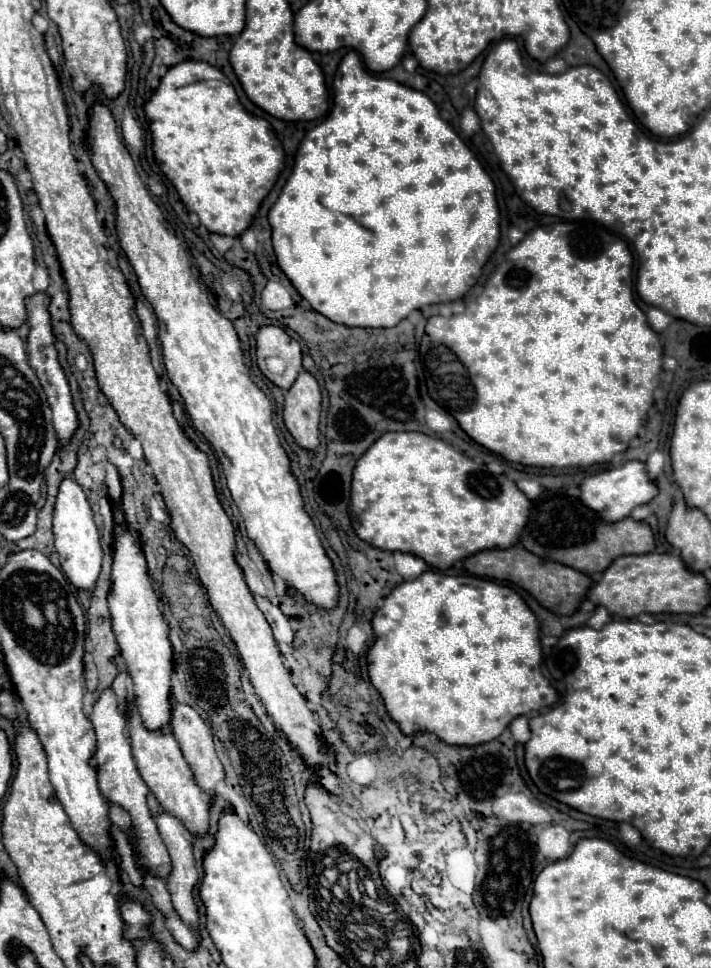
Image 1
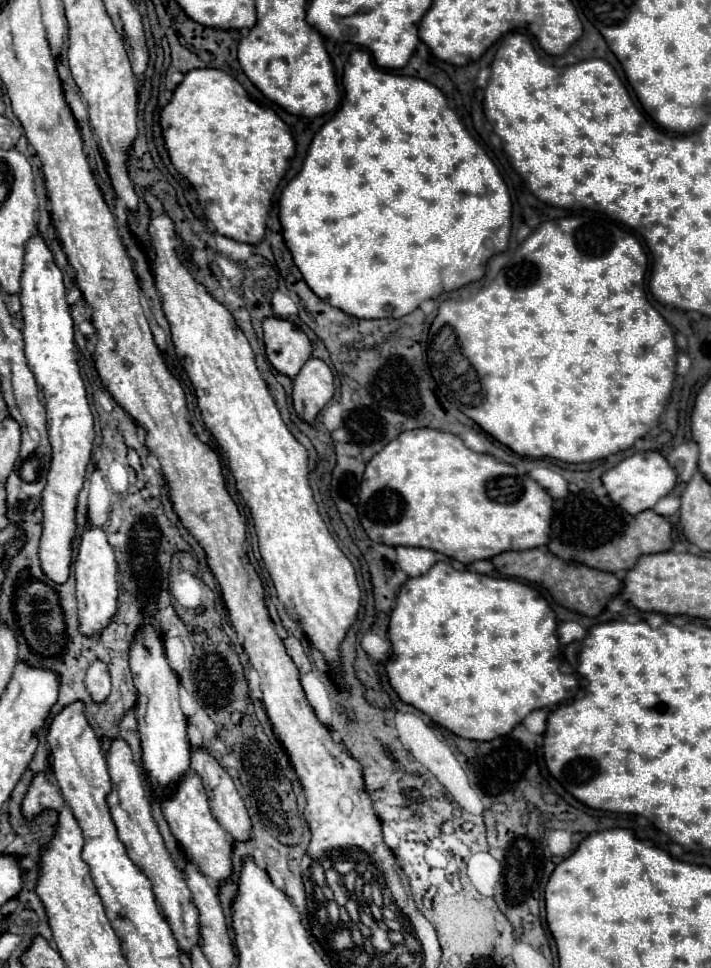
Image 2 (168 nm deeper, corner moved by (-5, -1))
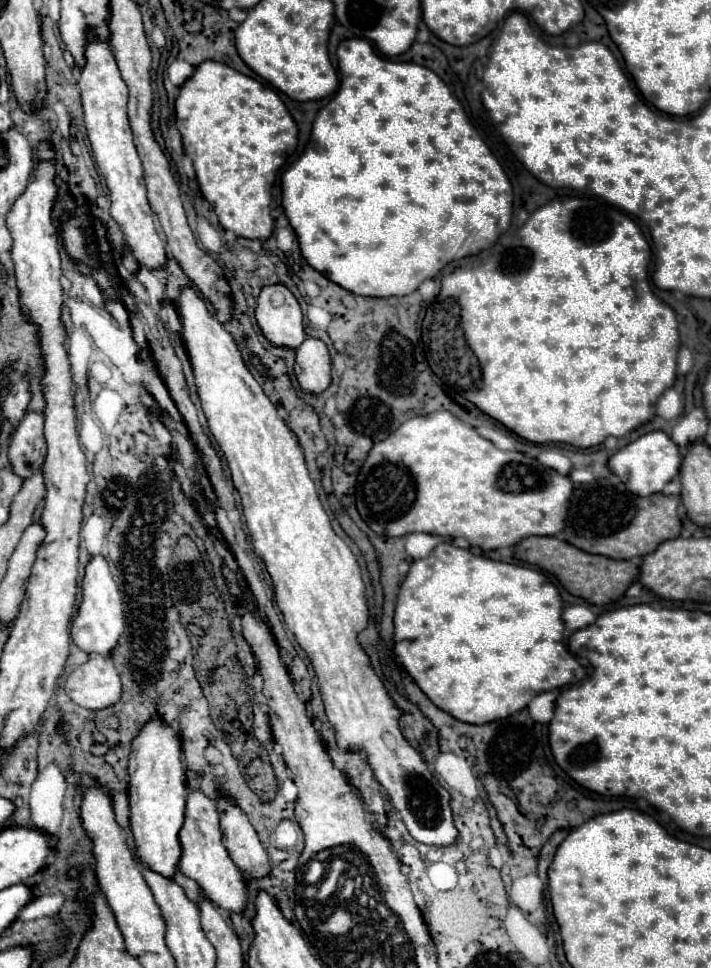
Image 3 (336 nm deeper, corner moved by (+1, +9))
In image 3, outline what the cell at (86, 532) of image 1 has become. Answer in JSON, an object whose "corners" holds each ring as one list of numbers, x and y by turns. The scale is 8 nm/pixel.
{"corners":[[91,557,87,565,87,573,83,579,83,599,79,605,79,613,71,627,71,639,73,643,85,651,85,653,99,653,105,657,111,657,111,651,119,645,119,639,123,635,123,597,119,591,119,585,109,573,109,565,105,557]]}

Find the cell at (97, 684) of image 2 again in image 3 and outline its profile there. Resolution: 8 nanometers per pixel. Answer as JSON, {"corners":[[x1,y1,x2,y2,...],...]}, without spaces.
{"corners":[[89,655,87,663,67,675,65,693,85,709,105,709,119,703,121,677,111,659]]}

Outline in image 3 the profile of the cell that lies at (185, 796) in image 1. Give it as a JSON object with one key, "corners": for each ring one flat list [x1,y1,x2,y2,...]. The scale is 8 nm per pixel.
{"corners":[[191,791,187,799,185,809,185,823,179,833,179,841,183,847,179,869,185,877,199,883,205,897,217,905,219,909,225,909,227,913,243,913,247,905,247,887,245,879,231,861,225,845,223,845,223,833,219,825,219,813,215,803,205,797,201,791]]}

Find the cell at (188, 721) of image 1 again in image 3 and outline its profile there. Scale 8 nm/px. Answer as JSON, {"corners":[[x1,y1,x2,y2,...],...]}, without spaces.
{"corners":[[219,799,217,811,221,817,223,843,233,859,233,863,241,869,245,879,259,879,271,875,271,865,267,853,251,827,247,815,231,801]]}

